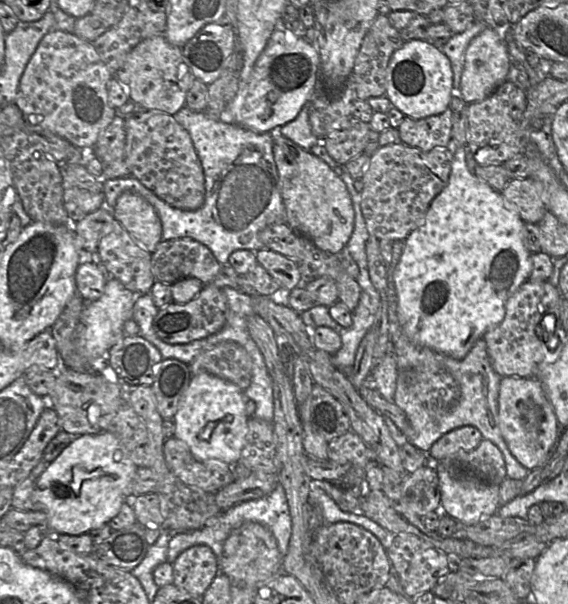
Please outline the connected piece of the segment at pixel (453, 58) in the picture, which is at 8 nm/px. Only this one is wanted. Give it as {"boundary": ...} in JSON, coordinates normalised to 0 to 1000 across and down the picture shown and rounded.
{"boundary":[[[836,35],[824,48],[808,56],[798,56],[789,70],[776,78],[778,86],[790,96],[798,118],[796,157],[808,149],[819,103],[819,86],[831,65],[847,55],[861,40]]]}

